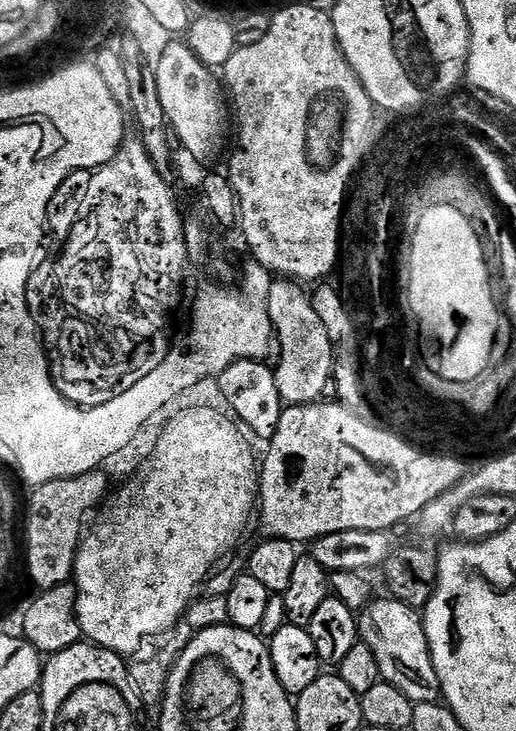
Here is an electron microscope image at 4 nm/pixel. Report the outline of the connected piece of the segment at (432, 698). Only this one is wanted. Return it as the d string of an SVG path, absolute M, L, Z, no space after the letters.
M383 598L384 600L373 599L371 603L365 605L358 612L358 636L366 646L370 646L370 650L374 654L374 658L378 662L378 670L382 677L383 683L393 684L398 690L402 690L402 694L406 694L406 698L410 698L413 705L430 704L441 699L440 679L436 673L436 667L432 661L430 654L430 646L426 638L426 630L421 613L413 607L400 603L391 598Z

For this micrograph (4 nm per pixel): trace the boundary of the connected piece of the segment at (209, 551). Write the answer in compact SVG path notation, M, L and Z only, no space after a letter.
M208 407L206 409L186 410L185 413L171 417L167 421L165 430L155 447L155 455L151 461L130 477L123 485L124 488L116 497L113 495L107 501L103 509L104 520L100 520L92 529L87 529L86 535L81 539L80 546L76 554L74 571L74 583L76 585L76 617L80 623L80 631L91 643L105 648L111 652L116 652L119 656L132 658L140 648L140 643L147 636L160 636L163 632L168 632L176 623L185 619L193 601L197 599L202 585L207 581L210 573L217 567L216 563L235 546L240 540L240 535L244 532L244 527L248 524L248 519L253 519L254 505L258 500L258 456L249 444L249 439L244 437L241 425L237 423L231 415L219 412Z

